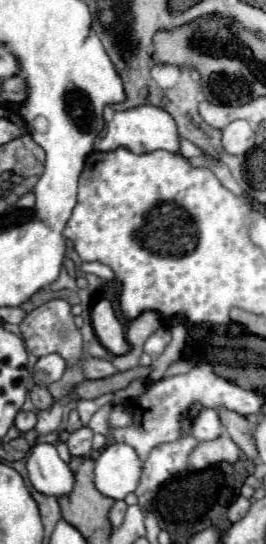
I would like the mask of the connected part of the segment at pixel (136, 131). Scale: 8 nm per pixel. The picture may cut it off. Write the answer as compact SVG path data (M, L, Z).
M142 104L124 112L114 112L106 122L106 134L96 140L98 152L108 152L114 148L128 148L134 154L154 152L154 150L168 150L170 154L180 154L180 134L176 128L174 118L154 104Z

